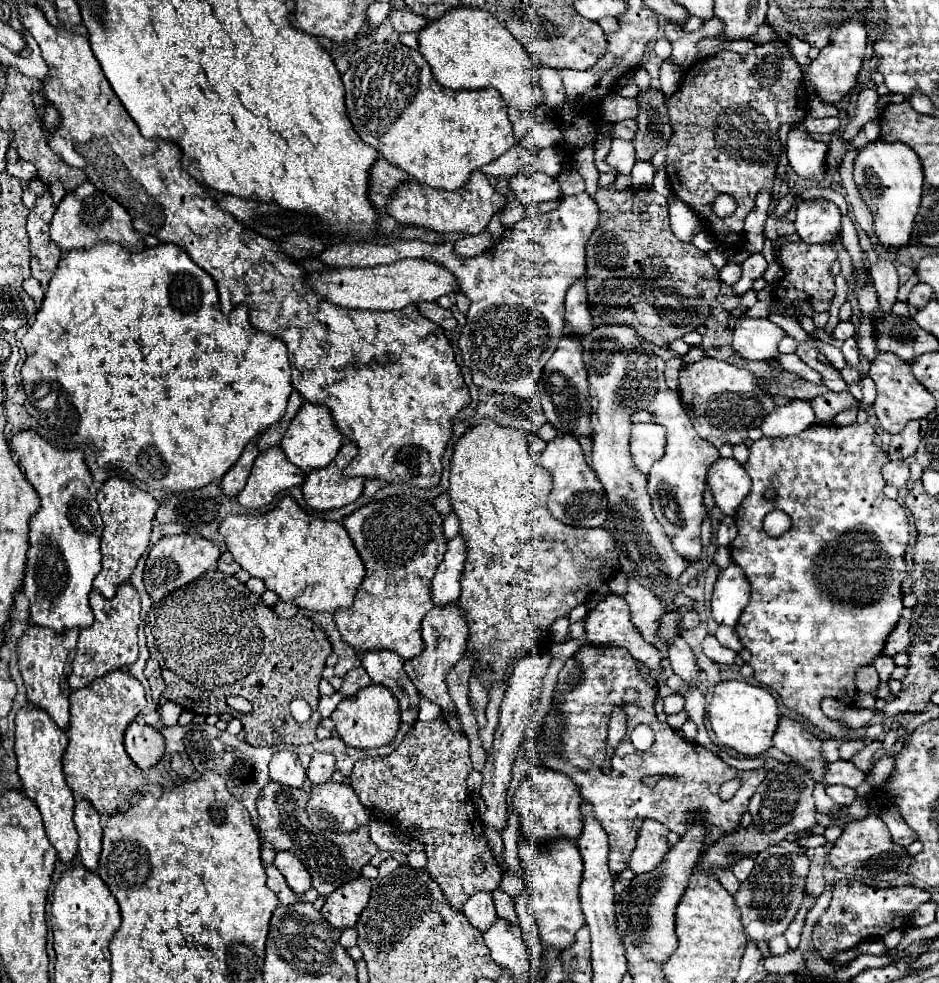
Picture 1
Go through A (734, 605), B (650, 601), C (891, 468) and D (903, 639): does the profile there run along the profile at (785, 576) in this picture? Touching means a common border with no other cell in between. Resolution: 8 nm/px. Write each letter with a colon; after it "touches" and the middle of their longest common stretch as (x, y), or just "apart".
A: touches (748, 592)
B: apart
C: touches (882, 474)
D: touches (893, 630)

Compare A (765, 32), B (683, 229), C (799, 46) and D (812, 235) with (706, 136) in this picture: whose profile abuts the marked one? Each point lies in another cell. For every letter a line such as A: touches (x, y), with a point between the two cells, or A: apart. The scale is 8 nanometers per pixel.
A: touches (767, 42)
B: touches (690, 209)
C: touches (791, 53)
D: apart

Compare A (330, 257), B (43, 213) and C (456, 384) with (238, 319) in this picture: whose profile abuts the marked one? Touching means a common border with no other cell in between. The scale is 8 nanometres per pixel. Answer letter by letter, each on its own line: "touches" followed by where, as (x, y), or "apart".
A: apart
B: touches (55, 271)
C: touches (219, 299)

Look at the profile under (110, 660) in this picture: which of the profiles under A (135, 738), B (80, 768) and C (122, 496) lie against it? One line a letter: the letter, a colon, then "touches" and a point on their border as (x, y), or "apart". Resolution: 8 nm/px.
A: apart
B: touches (99, 677)
C: touches (113, 595)

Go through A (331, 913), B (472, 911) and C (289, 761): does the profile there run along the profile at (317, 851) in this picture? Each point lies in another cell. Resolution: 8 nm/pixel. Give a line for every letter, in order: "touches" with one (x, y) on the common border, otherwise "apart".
A: touches (346, 882)
B: apart
C: touches (286, 784)

